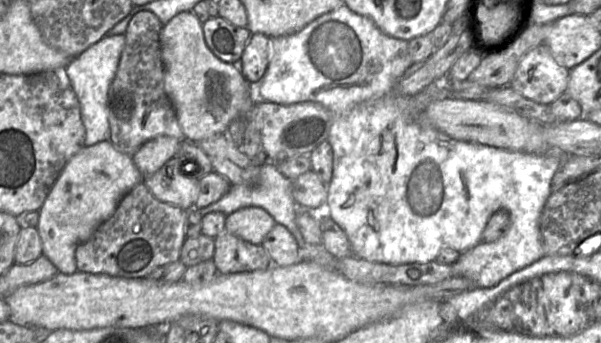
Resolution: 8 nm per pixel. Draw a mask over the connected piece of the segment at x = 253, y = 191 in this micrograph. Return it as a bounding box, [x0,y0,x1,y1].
[199,161,305,247]

